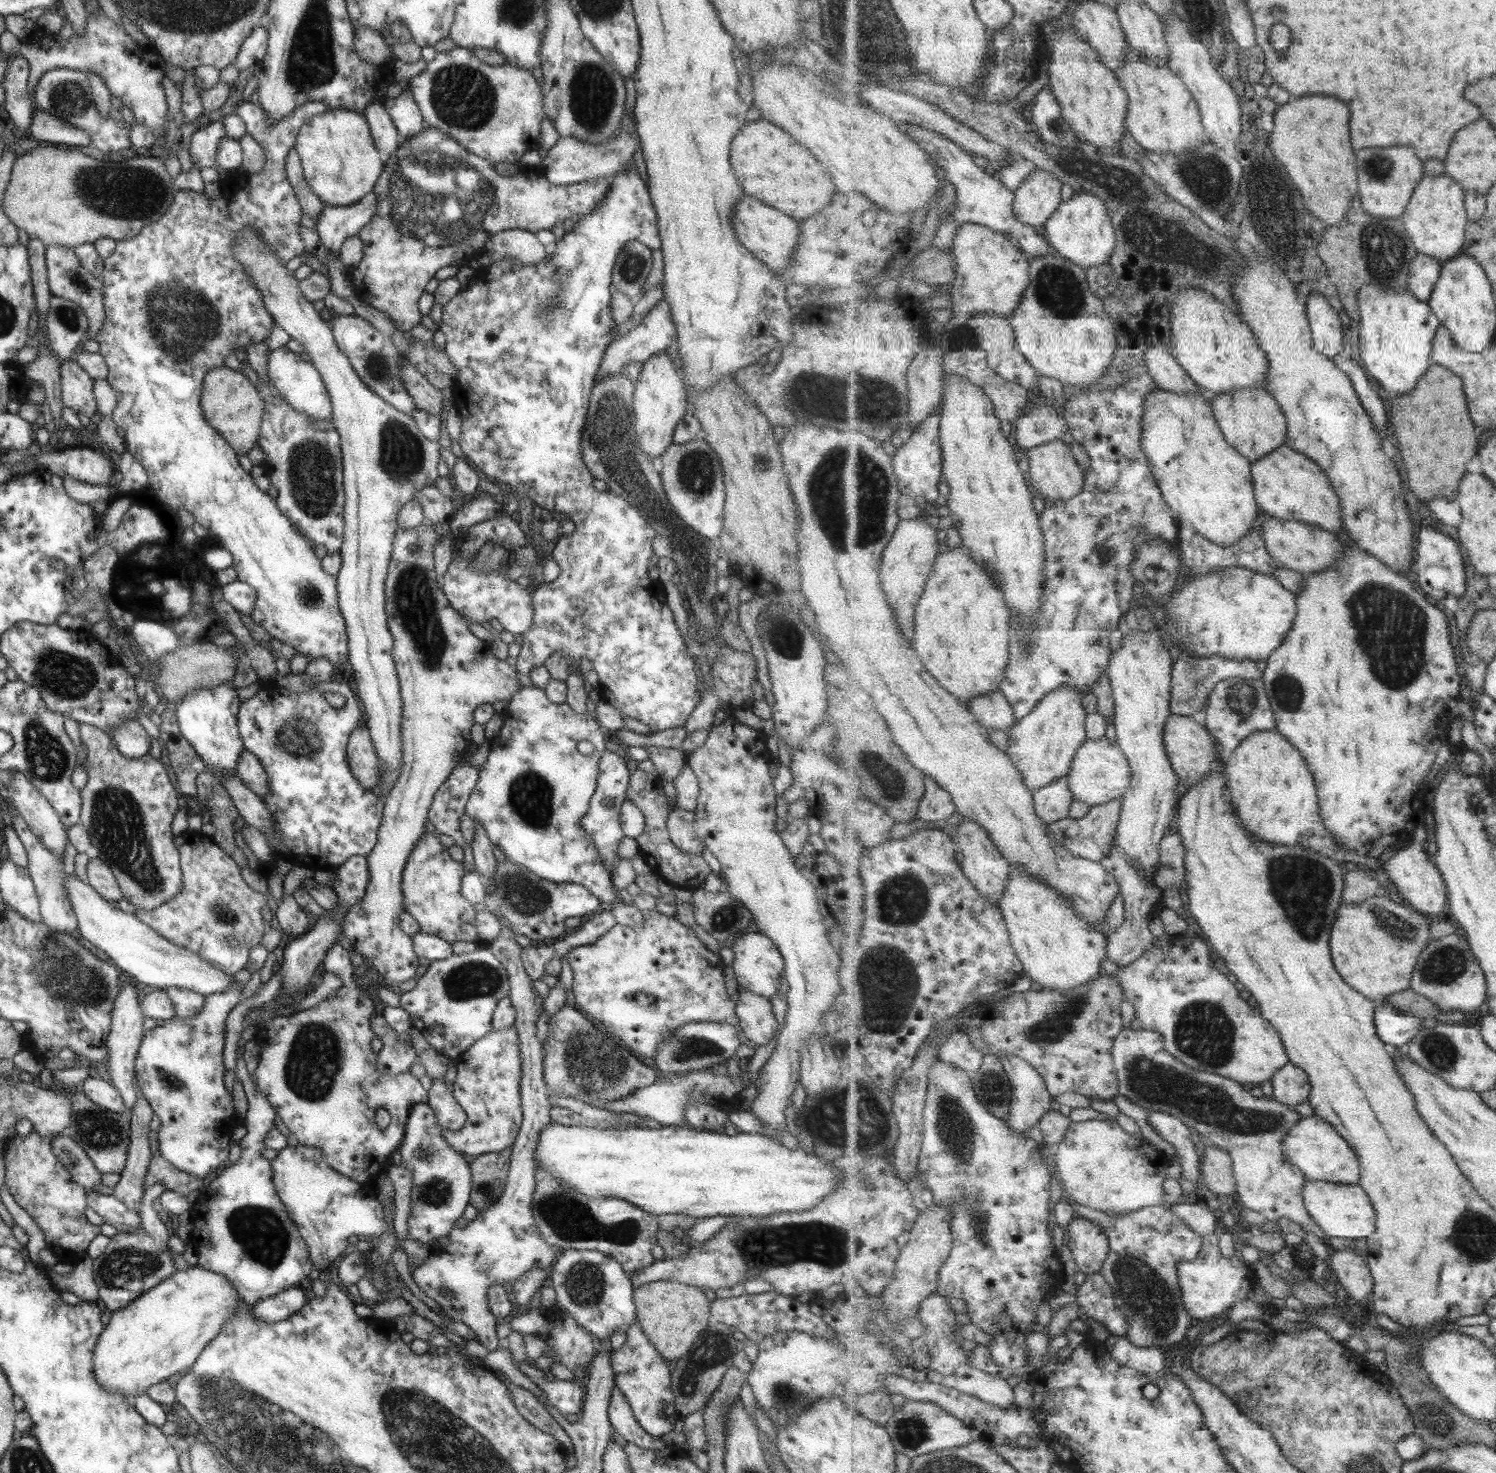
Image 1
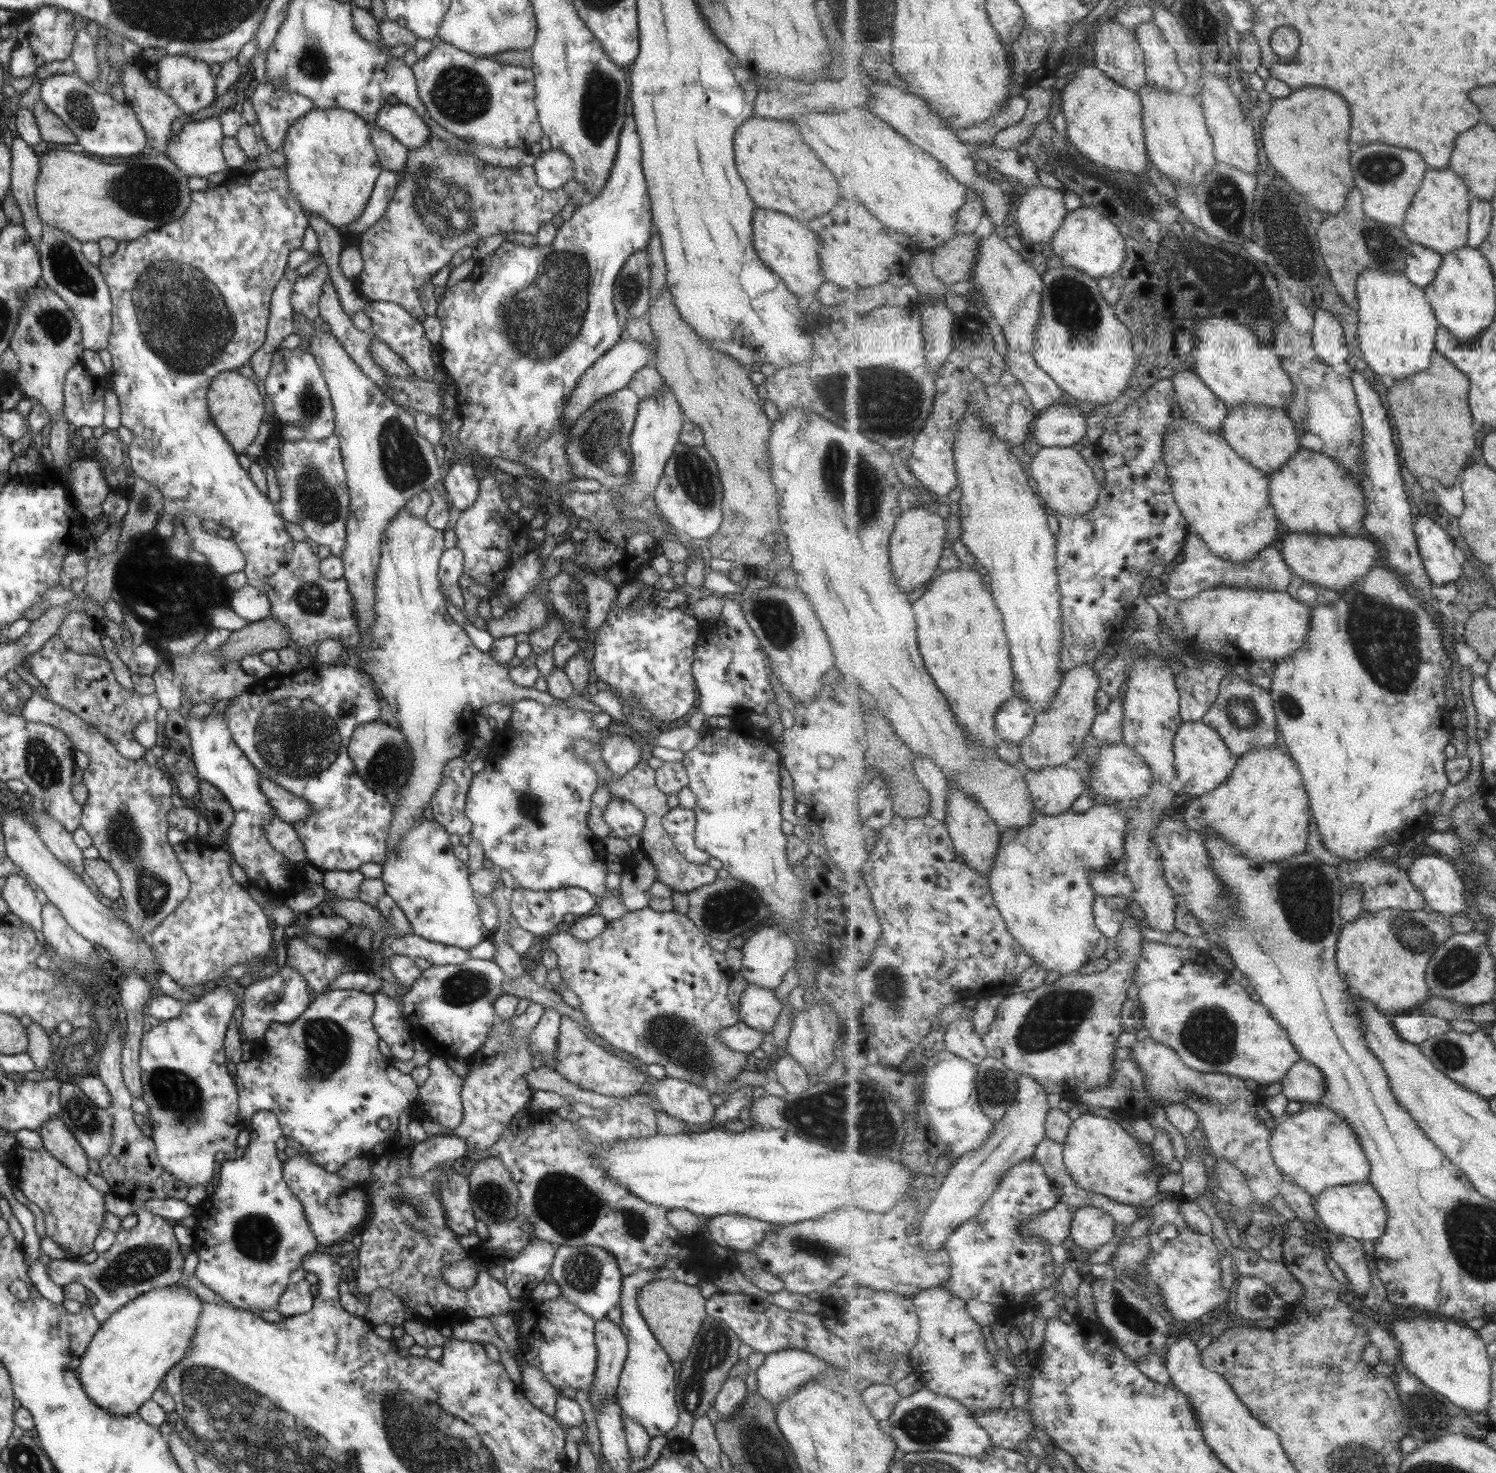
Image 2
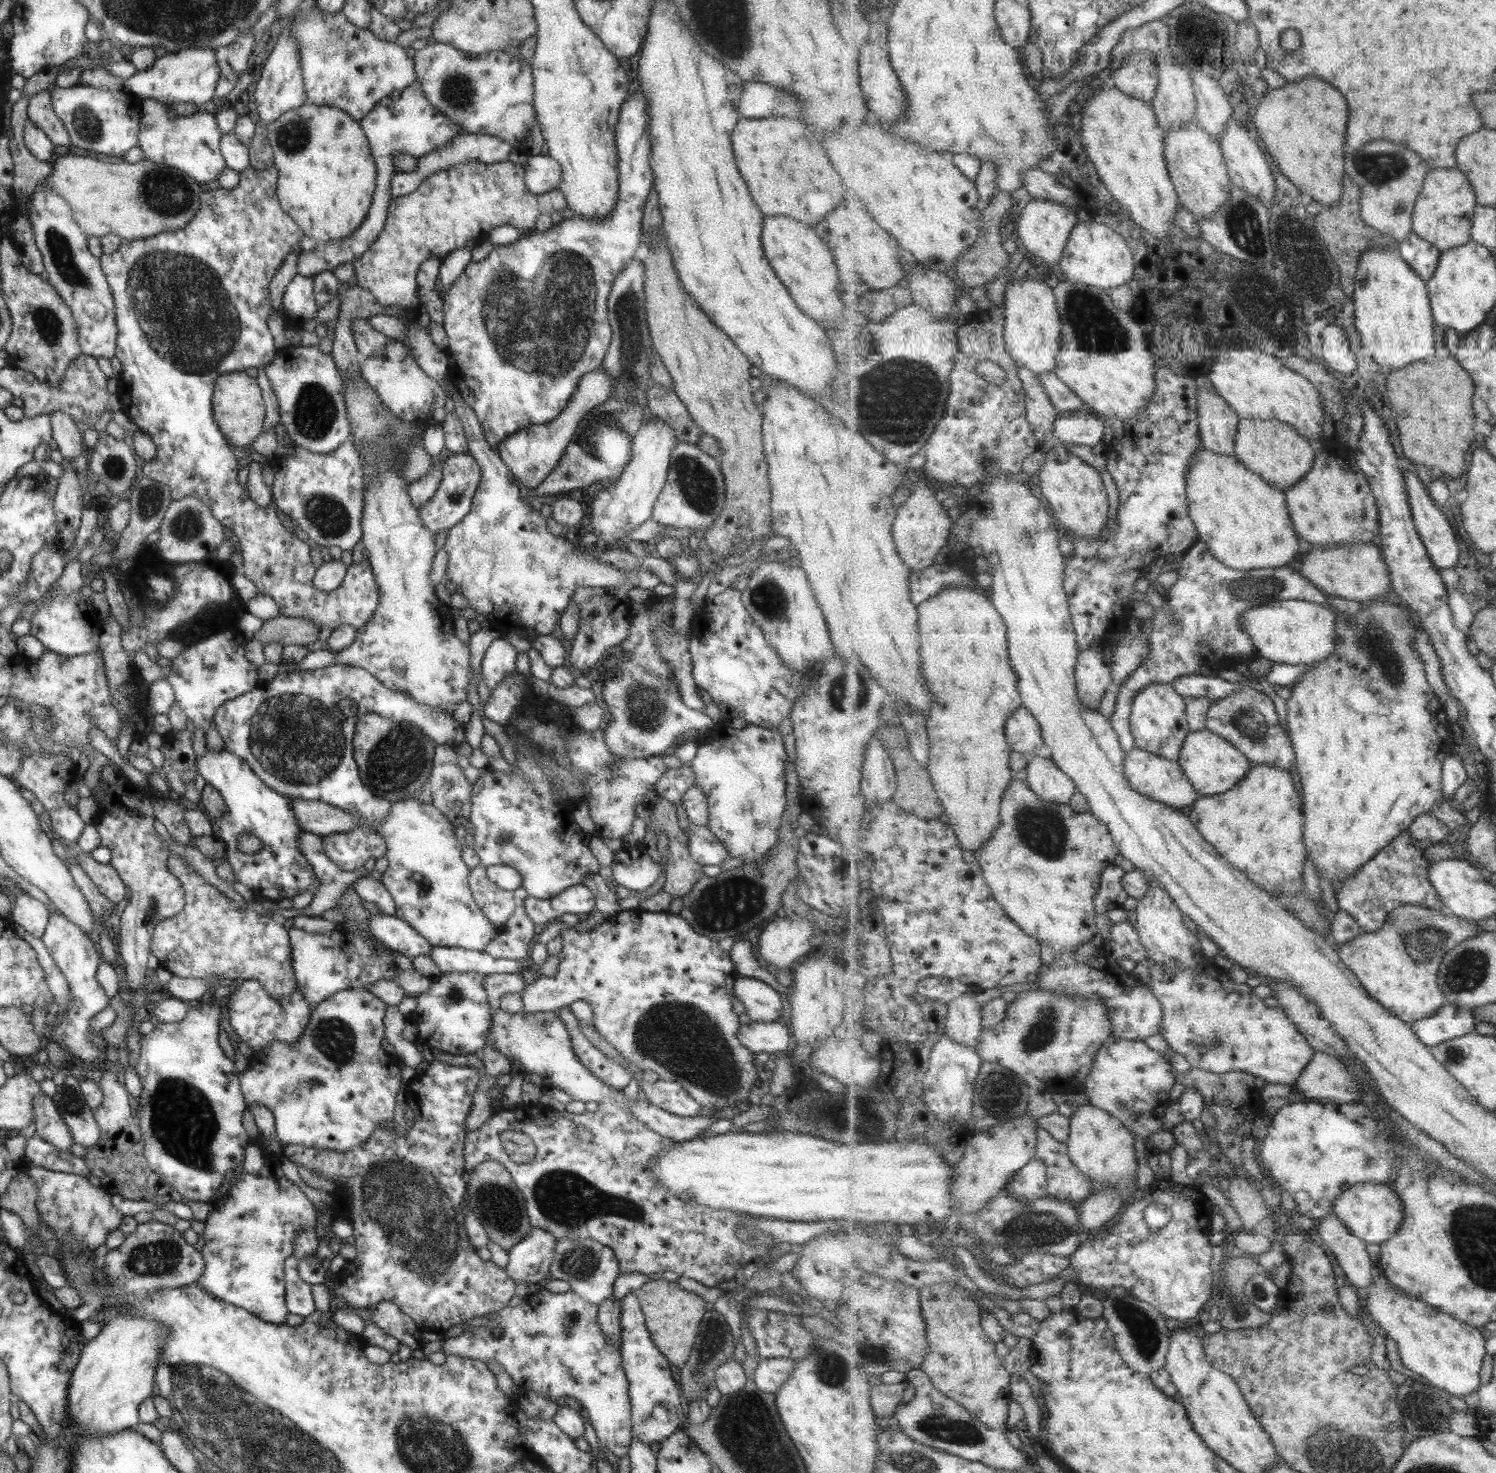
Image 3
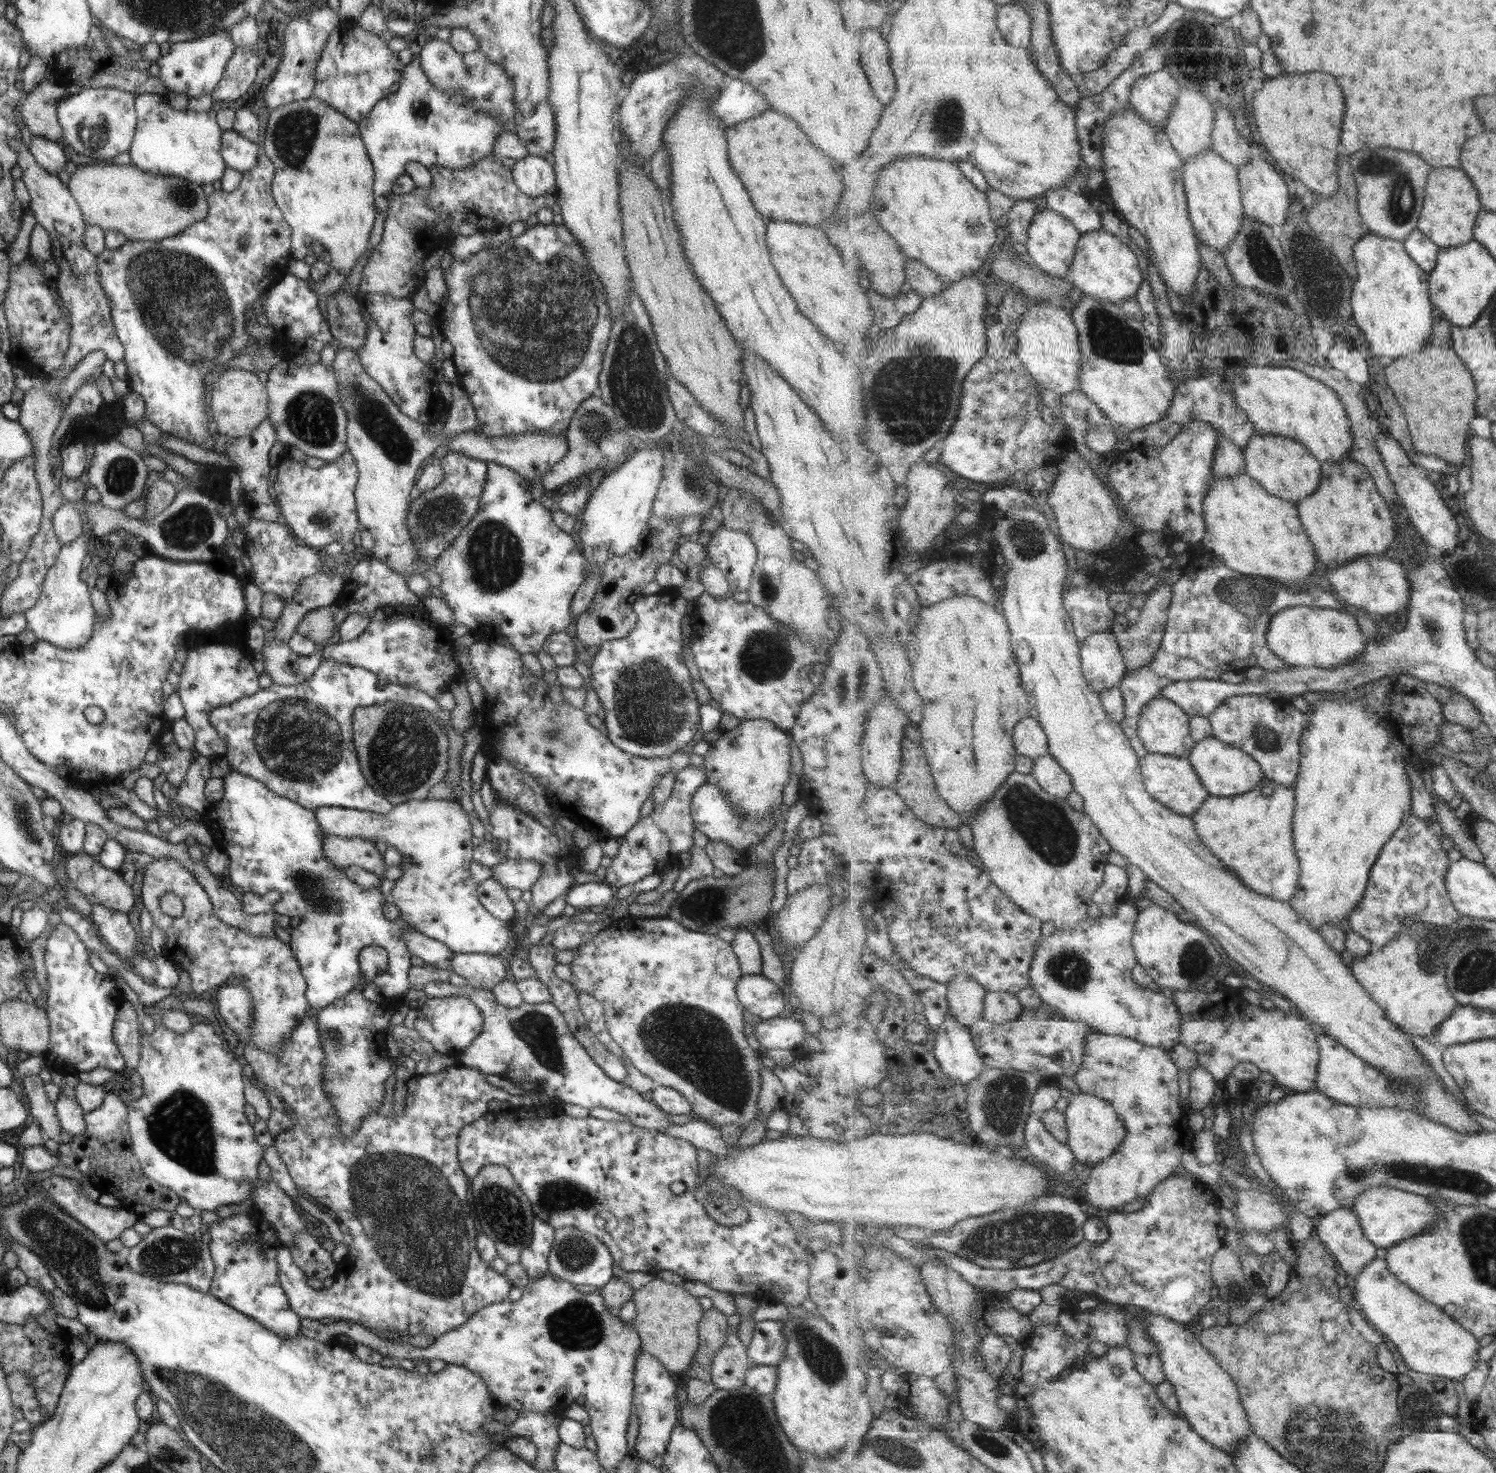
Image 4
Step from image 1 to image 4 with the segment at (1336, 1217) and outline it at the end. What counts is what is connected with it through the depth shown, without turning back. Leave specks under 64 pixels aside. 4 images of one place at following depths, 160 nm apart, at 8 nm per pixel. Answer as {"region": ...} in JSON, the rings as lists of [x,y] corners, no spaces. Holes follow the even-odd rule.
{"region":[[[1386,1186],[1365,1190],[1357,1197],[1352,1209],[1360,1218],[1365,1236],[1378,1248],[1387,1250],[1398,1242],[1424,1233],[1435,1221],[1441,1219],[1442,1215],[1428,1197]]]}

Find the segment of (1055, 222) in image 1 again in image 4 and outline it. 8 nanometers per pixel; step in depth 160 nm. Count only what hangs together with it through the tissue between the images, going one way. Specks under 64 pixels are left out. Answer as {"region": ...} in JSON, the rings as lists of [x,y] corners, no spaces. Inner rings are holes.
{"region":[[[1099,229],[1081,235],[1069,280],[1079,294],[1105,299],[1119,305],[1128,298],[1136,298],[1137,290],[1143,282],[1143,272],[1139,270],[1137,254],[1121,242],[1121,238],[1105,232],[1105,229]]]}

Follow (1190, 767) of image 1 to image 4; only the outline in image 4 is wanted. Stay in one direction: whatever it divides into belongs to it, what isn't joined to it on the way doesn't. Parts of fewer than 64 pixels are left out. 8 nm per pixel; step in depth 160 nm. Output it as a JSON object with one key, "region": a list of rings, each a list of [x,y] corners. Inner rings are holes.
{"region":[[[1215,736],[1196,741],[1193,752],[1188,756],[1188,759],[1192,762],[1193,768],[1196,768],[1205,788],[1214,797],[1235,797],[1238,794],[1248,793],[1261,781],[1267,779],[1256,758]]]}

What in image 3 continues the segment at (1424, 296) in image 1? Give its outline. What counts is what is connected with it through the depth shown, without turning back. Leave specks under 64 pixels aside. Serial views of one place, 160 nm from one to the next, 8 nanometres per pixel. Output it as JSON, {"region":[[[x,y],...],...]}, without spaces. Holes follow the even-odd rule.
{"region":[[[1413,232],[1407,237],[1407,240],[1401,242],[1398,249],[1405,262],[1408,262],[1409,266],[1412,266],[1416,273],[1425,279],[1425,282],[1431,280],[1440,265],[1442,253],[1440,248]]]}

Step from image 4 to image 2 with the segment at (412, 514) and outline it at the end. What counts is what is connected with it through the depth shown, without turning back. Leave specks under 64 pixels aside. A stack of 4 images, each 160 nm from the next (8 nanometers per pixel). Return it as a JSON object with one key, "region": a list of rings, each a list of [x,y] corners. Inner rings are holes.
{"region":[[[453,462],[440,484],[444,486],[445,500],[451,511],[461,512],[469,508],[478,495],[474,469],[457,462]]]}

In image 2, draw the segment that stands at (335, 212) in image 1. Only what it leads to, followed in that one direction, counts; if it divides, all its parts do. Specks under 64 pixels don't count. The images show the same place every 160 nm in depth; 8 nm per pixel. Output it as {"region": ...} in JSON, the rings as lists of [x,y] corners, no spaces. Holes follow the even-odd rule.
{"region":[[[382,169],[377,175],[361,214],[355,220],[348,222],[346,225],[339,225],[336,228],[340,236],[342,234],[361,235],[369,226],[373,226],[373,223],[377,222],[385,212],[396,184],[397,172]],[[321,261],[309,274],[298,276],[290,296],[295,313],[302,314],[308,322],[318,315],[318,302],[322,286],[328,281],[328,270]]]}

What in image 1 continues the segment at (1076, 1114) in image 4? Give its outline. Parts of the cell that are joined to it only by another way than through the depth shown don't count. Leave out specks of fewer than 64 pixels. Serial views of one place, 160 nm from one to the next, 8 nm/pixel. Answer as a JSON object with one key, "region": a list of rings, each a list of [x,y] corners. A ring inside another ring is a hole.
{"region":[[[1097,1116],[1085,1122],[1072,1122],[1063,1141],[1055,1147],[1056,1166],[1062,1188],[1081,1206],[1102,1210],[1107,1214],[1129,1214],[1165,1202],[1167,1168],[1173,1161],[1152,1143],[1129,1134],[1116,1120]]]}

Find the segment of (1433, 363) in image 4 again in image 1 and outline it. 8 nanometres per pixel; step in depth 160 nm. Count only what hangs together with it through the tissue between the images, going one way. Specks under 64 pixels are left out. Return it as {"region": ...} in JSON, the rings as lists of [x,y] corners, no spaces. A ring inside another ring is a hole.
{"region":[[[1432,364],[1411,394],[1388,399],[1389,417],[1399,434],[1397,440],[1409,468],[1407,474],[1411,478],[1411,488],[1423,502],[1437,496],[1457,496],[1461,478],[1465,477],[1465,464],[1480,452],[1475,424],[1467,410],[1464,382],[1459,376],[1442,365]]]}

